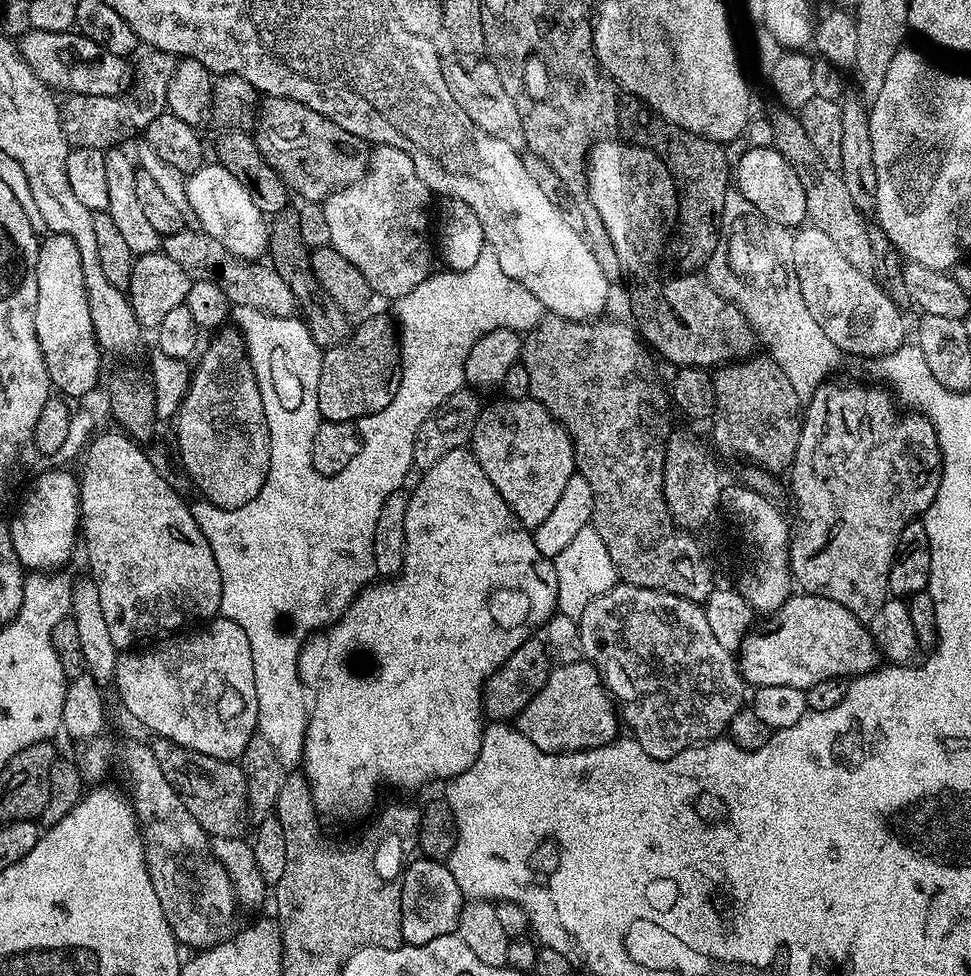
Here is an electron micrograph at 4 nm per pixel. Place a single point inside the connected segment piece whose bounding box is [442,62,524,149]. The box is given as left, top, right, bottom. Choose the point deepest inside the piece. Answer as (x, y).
(478, 91)

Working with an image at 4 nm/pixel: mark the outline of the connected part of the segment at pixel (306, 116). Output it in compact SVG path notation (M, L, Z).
M278 96L261 99L254 139L262 158L282 178L289 193L301 196L299 199L304 202L323 202L338 189L359 184L368 170L368 156L360 153L361 145L351 134L293 100L281 100Z

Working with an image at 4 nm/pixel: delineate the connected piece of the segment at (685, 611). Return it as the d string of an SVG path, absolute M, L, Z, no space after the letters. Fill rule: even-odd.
M618 582L606 594L594 598L594 602L590 602L590 606L586 606L586 610L582 610L578 623L580 625L580 650L583 659L600 671L601 681L618 709L618 716L623 727L625 724L632 731L629 732L631 739L636 740L638 746L642 746L642 750L646 750L646 754L650 754L650 758L669 760L677 756L678 753L684 752L687 748L694 748L698 744L706 744L708 741L723 737L727 733L730 718L734 718L734 714L738 714L745 703L746 694L744 698L744 691L746 691L746 685L733 653L727 652L714 639L714 634L710 630L710 625L706 623L706 614L701 605L694 603L693 600L678 598L674 594L666 594L653 588L643 588L642 586Z

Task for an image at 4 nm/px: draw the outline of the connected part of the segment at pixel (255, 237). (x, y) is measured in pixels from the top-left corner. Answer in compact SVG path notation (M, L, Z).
M215 162L205 163L187 177L184 193L191 215L196 215L200 223L197 225L207 236L218 241L231 256L256 262L267 253L269 225L265 213L254 206L250 194L246 194L246 186L242 186L242 182L238 182L230 170Z

